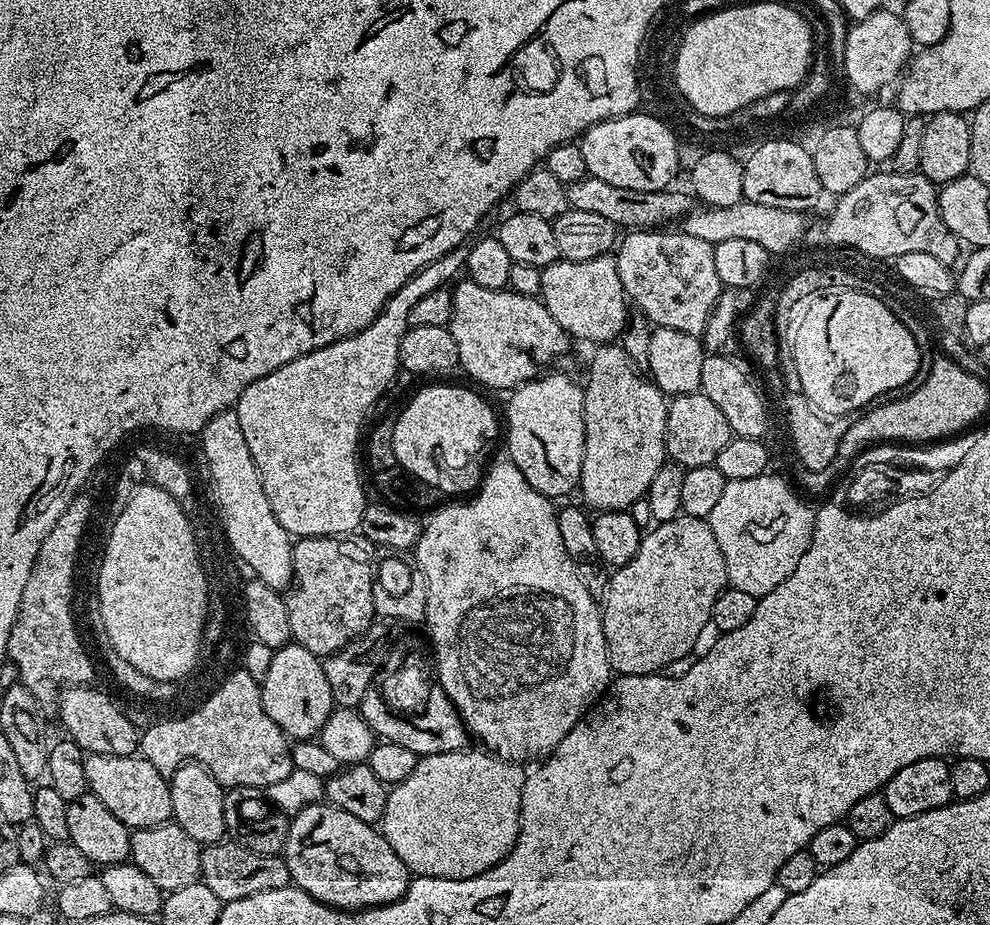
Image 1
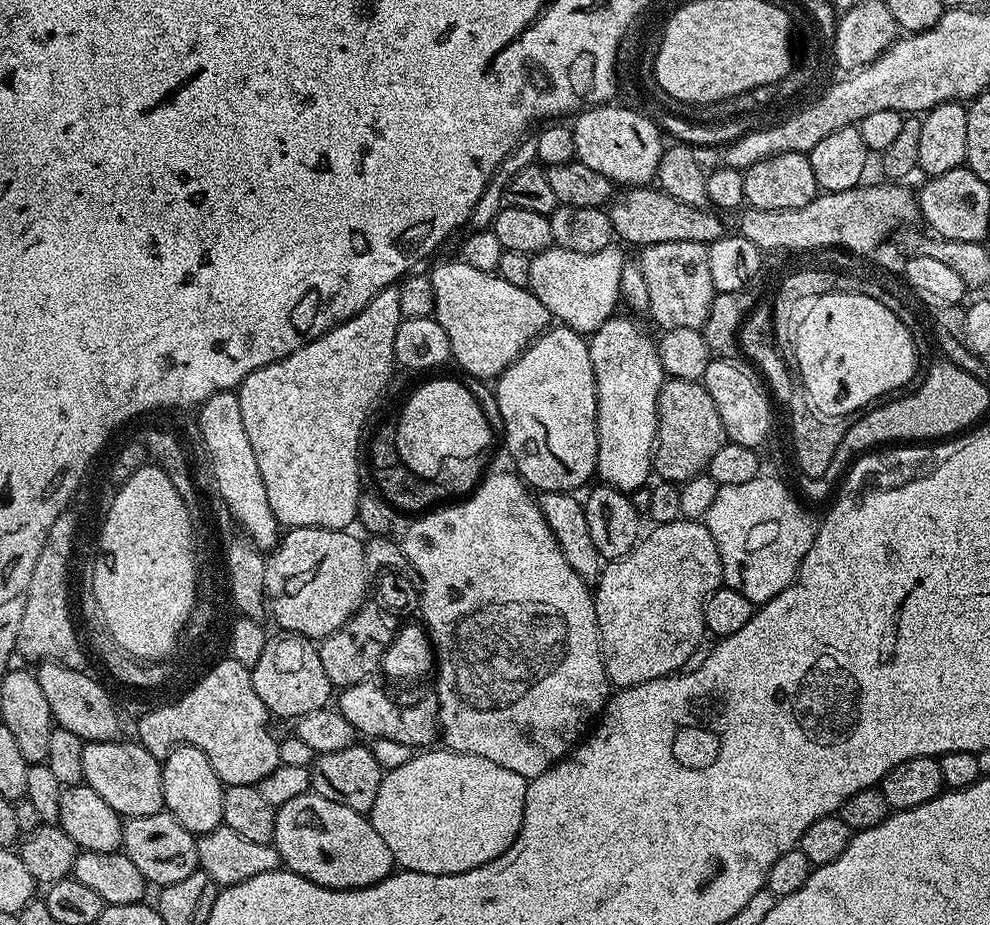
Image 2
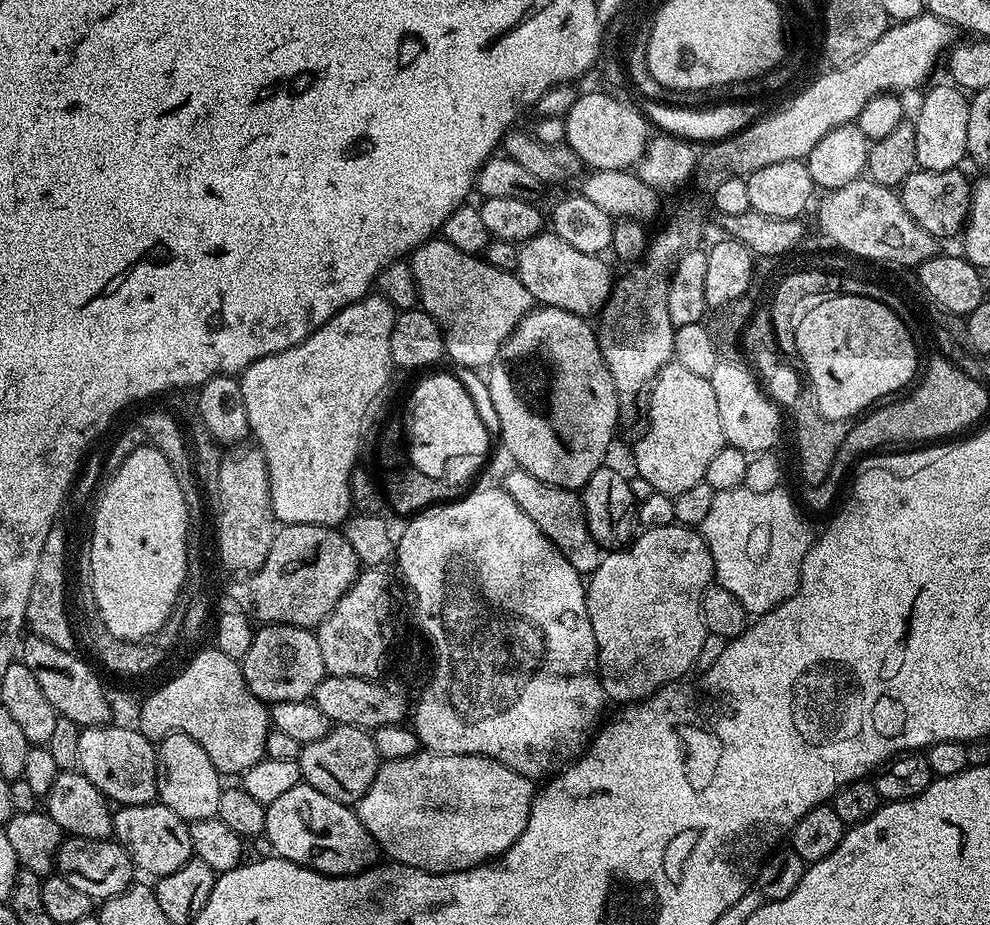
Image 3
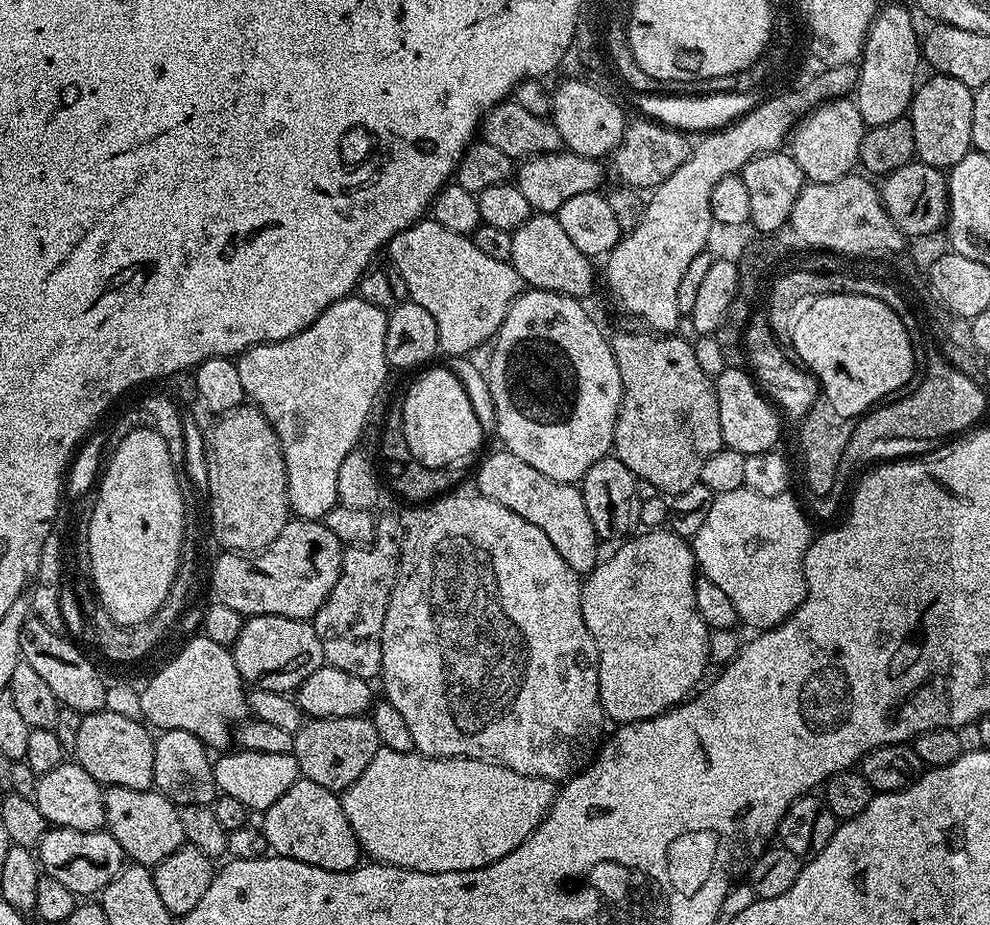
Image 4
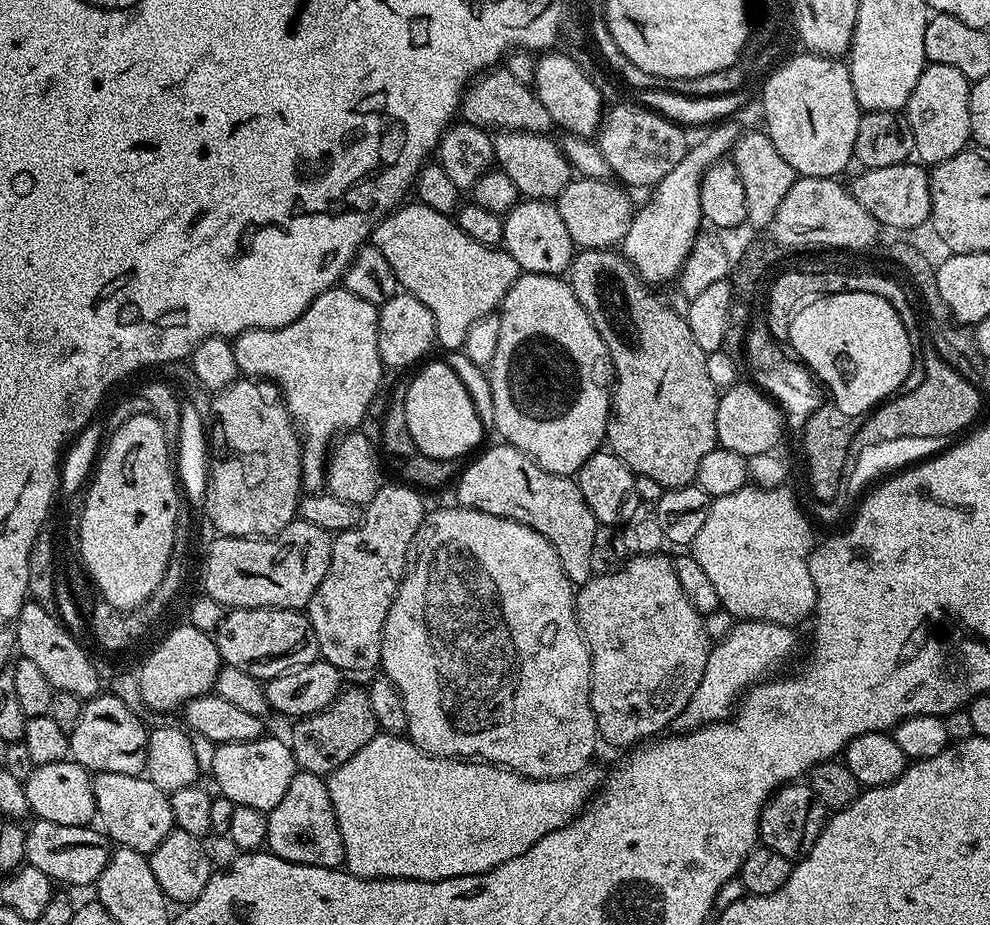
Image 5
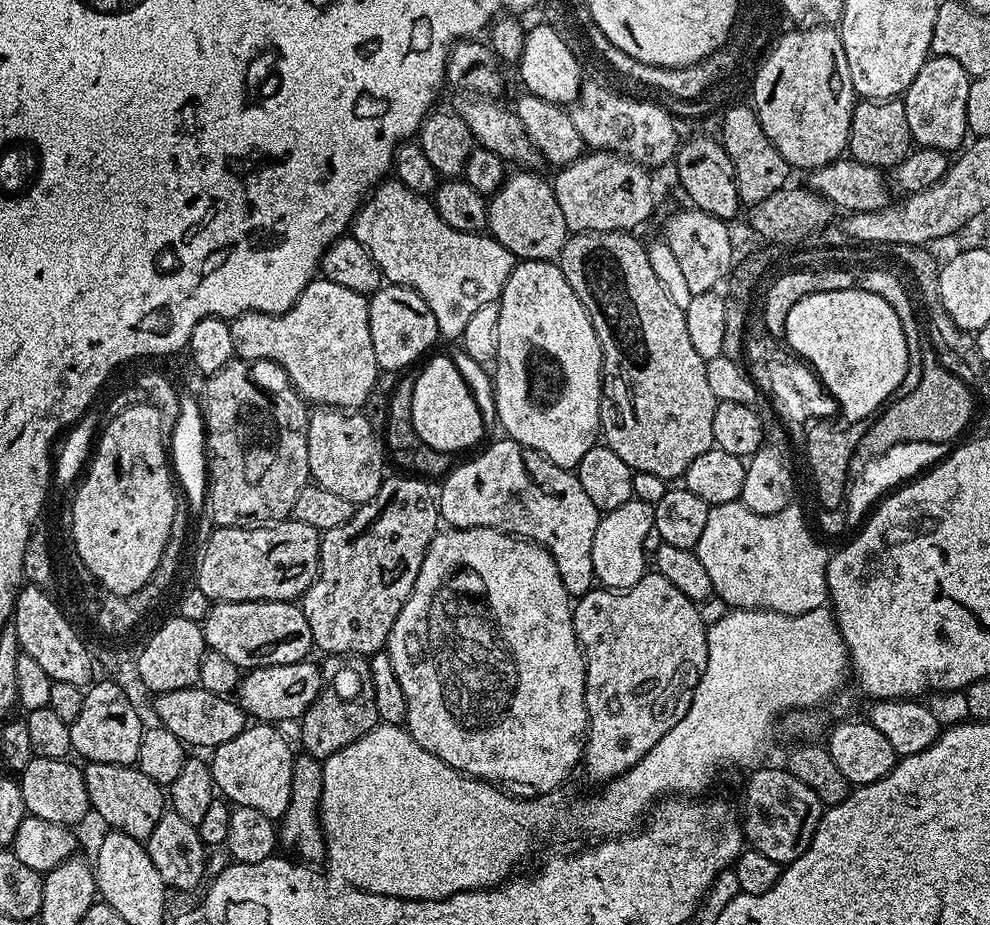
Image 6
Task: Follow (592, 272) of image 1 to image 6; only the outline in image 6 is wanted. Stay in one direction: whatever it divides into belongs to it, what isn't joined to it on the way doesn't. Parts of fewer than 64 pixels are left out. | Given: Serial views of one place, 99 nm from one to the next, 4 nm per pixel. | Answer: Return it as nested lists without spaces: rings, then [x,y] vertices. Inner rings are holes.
[[[516,170],[505,179],[504,184],[496,192],[495,196],[488,200],[488,227],[487,231],[500,243],[510,250],[513,256],[520,260],[551,260],[559,257],[562,246],[569,238],[569,230],[566,226],[566,218],[558,212],[558,198],[554,194],[551,183],[542,177],[536,176],[532,170]]]

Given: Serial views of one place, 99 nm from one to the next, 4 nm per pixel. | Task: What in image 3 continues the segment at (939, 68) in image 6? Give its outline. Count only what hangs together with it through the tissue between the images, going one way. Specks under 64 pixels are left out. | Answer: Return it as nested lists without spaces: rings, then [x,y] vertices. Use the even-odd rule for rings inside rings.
[[[945,82],[932,88],[924,96],[920,109],[914,115],[916,141],[918,142],[917,165],[926,172],[941,172],[951,168],[960,168],[968,156],[966,146],[966,122],[970,122],[968,113],[969,97],[961,89]]]

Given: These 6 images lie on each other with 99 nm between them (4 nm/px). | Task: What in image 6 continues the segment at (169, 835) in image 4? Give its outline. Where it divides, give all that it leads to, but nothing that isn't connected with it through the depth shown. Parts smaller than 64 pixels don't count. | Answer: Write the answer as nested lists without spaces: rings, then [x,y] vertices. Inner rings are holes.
[[[88,762],[83,765],[82,771],[91,811],[97,812],[111,831],[148,841],[150,834],[154,834],[154,826],[158,826],[158,818],[162,818],[166,811],[165,789],[131,764]]]

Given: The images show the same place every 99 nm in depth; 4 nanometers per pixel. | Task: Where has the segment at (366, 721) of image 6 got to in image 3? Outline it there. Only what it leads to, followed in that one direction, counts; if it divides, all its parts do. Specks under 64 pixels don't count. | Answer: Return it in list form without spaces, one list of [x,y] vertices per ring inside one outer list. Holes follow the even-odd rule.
[[[349,724],[329,727],[326,735],[318,738],[318,742],[303,745],[299,761],[303,783],[314,786],[314,790],[318,790],[318,794],[326,794],[326,798],[334,798],[334,802],[349,806],[359,804],[366,790],[370,790],[382,763],[374,746],[372,732]]]

